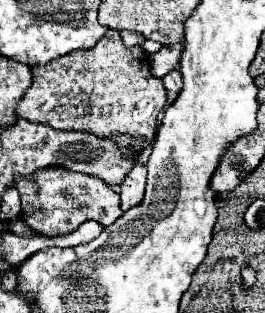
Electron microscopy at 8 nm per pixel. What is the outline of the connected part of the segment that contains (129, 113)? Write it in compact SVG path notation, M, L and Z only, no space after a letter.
M107 30L107 34L89 50L75 50L73 54L65 54L49 62L49 66L31 66L33 84L17 104L17 116L49 124L57 130L81 130L93 132L99 138L113 138L117 146L121 146L121 154L139 156L147 146L155 142L157 132L157 114L163 110L167 96L165 86L159 78L155 78L149 70L149 56L141 46L127 48L121 42L119 32Z

